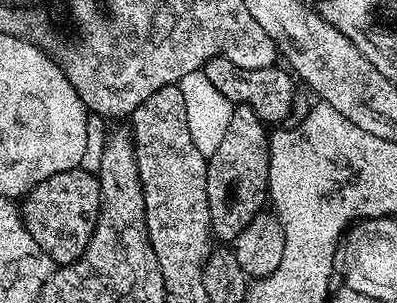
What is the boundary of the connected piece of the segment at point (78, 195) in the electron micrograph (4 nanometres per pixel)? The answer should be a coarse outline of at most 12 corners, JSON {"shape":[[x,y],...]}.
{"shape":[[80,166],[33,186],[24,228],[55,266],[80,260],[103,202]]}

